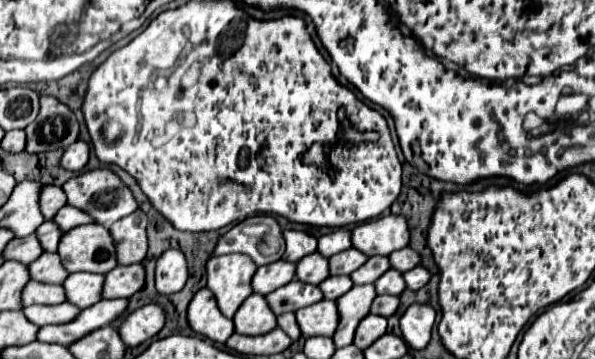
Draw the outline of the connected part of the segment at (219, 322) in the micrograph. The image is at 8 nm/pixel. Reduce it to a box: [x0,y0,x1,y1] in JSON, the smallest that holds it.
[188,287,234,339]

